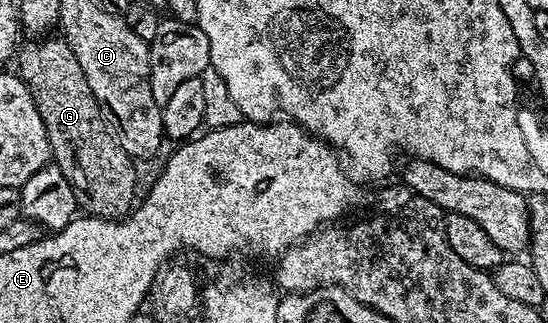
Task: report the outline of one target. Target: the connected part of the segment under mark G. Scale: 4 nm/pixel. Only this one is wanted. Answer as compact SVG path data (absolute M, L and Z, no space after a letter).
M51 38L32 39L35 40L32 44L23 44L18 49L17 74L27 84L41 114L41 122L45 122L51 160L72 184L78 207L86 215L103 220L122 219L130 215L136 203L136 161L121 150L113 138L111 128L103 117L103 109L99 107L97 98L93 98L89 82L85 82L85 70L81 70L77 54L73 54L66 40L47 39Z

